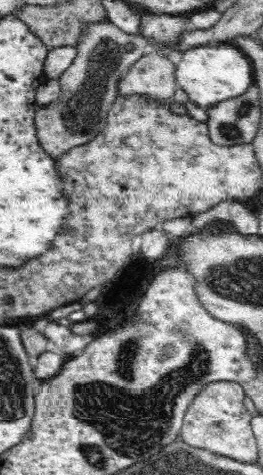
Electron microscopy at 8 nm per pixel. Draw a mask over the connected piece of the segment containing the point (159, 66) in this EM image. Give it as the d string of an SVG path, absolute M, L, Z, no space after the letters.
M160 52L142 56L120 78L117 87L120 96L138 94L145 97L145 102L149 99L171 103L173 94L178 88L175 65Z

